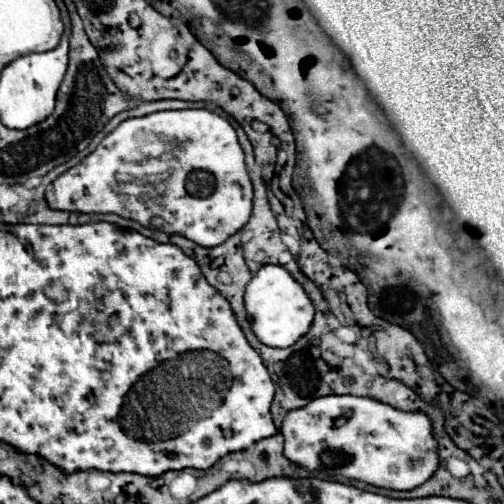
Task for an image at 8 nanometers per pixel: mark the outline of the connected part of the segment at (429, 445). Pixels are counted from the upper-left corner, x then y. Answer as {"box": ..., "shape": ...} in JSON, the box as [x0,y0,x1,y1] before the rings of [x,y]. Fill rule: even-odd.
{"box":[281,395,439,491],"shape":[[[327,395],[313,399],[307,407],[289,411],[281,433],[285,437],[285,457],[309,471],[325,471],[333,477],[347,477],[355,481],[365,481],[383,489],[409,491],[423,485],[433,477],[439,467],[437,439],[433,435],[431,419],[421,411],[401,411],[387,403],[357,395]]]}

